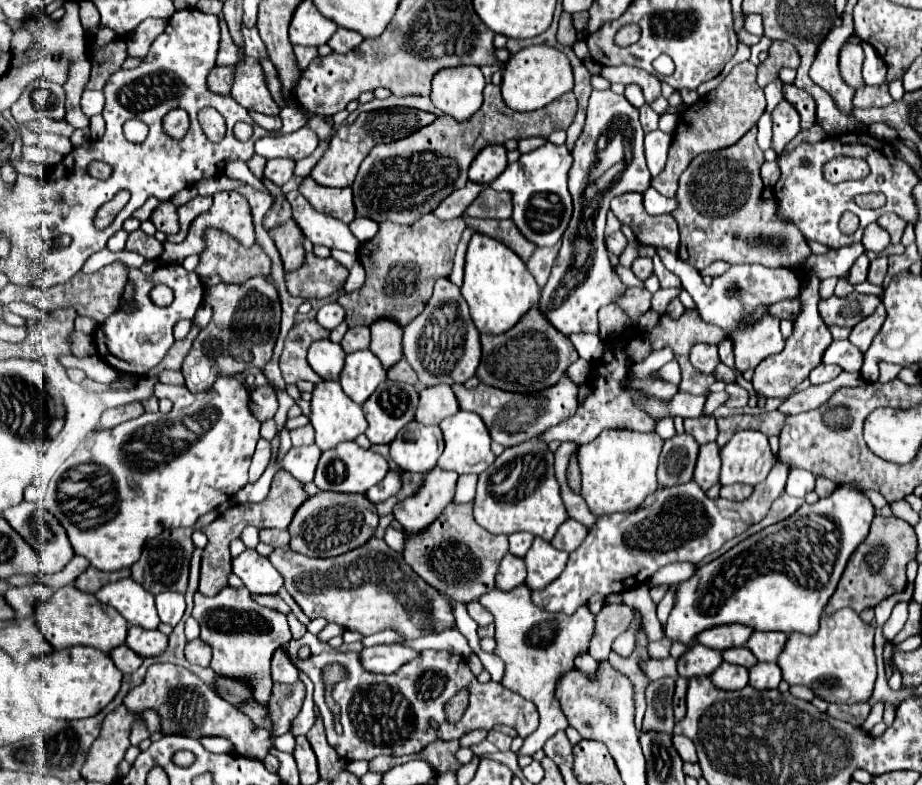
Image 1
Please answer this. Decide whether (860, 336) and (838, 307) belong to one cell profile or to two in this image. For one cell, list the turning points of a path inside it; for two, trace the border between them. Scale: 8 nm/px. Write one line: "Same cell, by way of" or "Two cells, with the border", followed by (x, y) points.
Two cells, with the border (852, 329), (864, 318), (873, 314), (878, 304), (881, 303)

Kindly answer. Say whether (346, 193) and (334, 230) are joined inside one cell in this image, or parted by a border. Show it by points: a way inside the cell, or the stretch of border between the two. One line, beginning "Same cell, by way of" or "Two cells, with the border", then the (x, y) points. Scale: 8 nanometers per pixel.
Two cells, with the border (304, 196), (307, 203), (314, 207), (314, 210), (334, 216), (334, 218), (338, 218), (338, 220), (342, 220), (343, 223), (349, 225)

